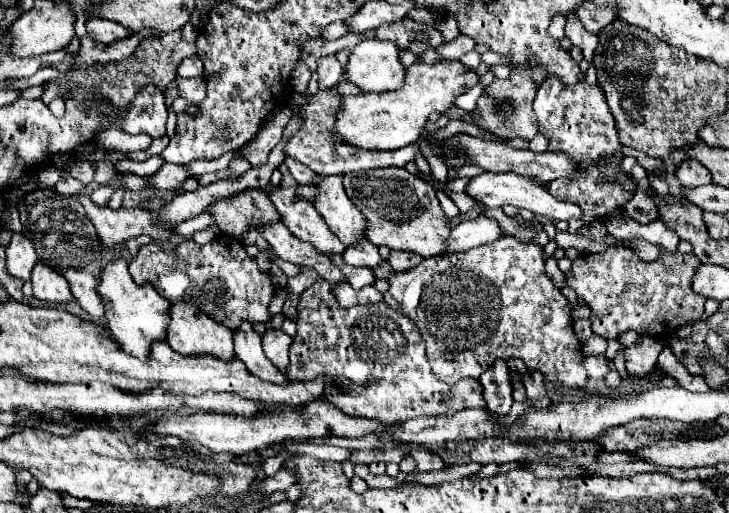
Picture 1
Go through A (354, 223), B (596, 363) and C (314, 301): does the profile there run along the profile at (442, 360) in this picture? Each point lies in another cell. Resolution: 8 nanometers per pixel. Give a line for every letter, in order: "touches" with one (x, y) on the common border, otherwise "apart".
A: apart
B: touches (584, 367)
C: touches (429, 361)

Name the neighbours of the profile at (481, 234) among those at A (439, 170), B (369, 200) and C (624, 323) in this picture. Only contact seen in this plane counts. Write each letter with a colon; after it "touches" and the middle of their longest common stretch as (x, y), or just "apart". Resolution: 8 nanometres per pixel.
A: apart
B: touches (448, 240)
C: apart

